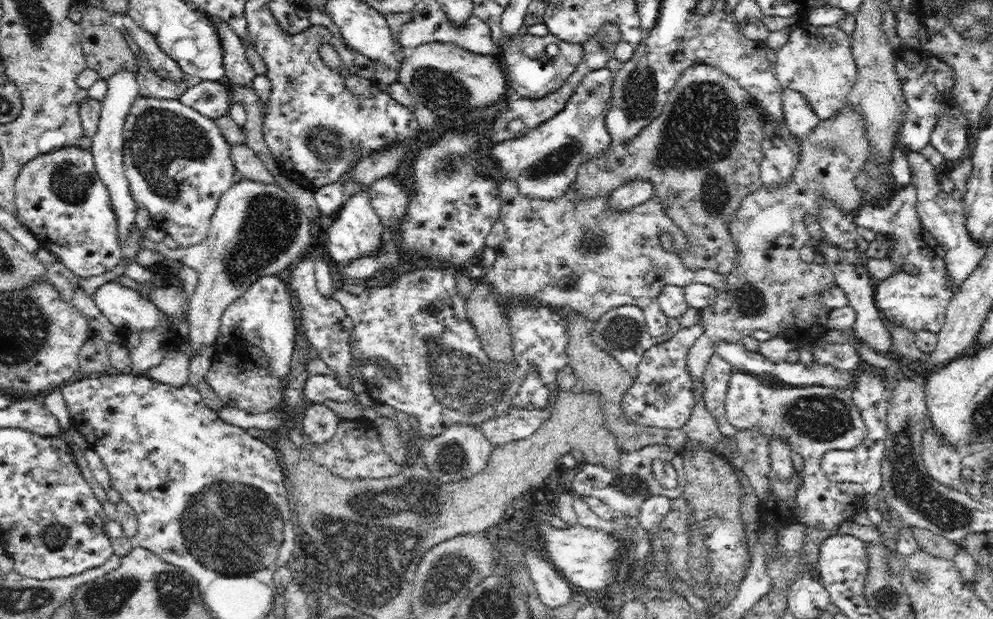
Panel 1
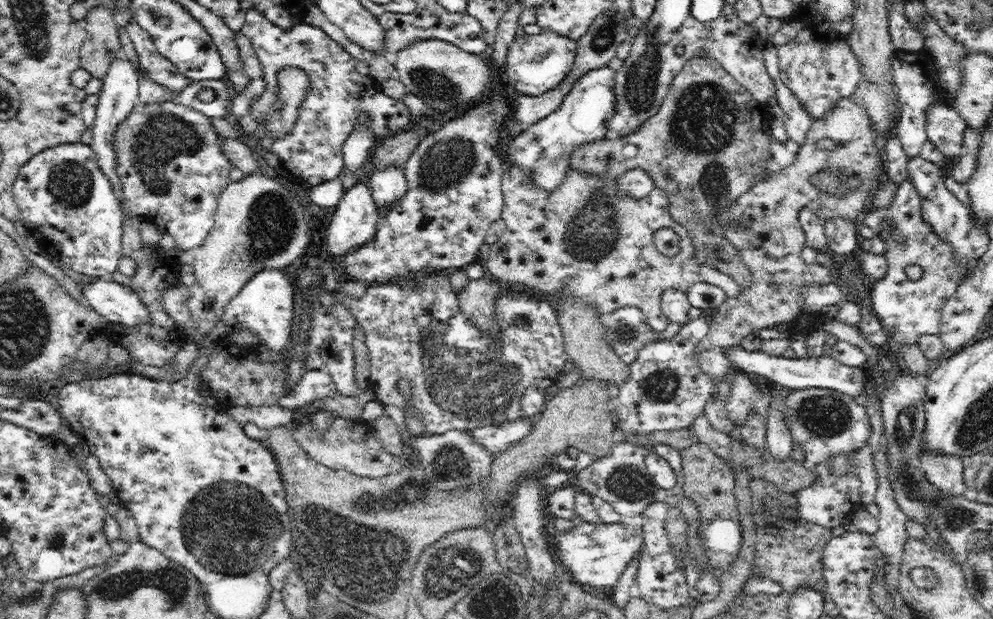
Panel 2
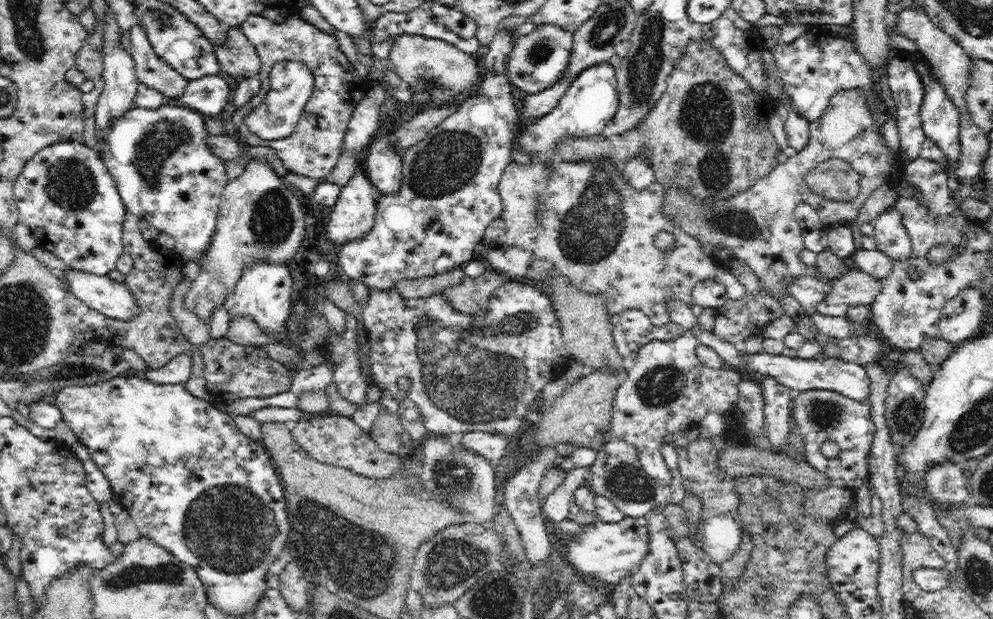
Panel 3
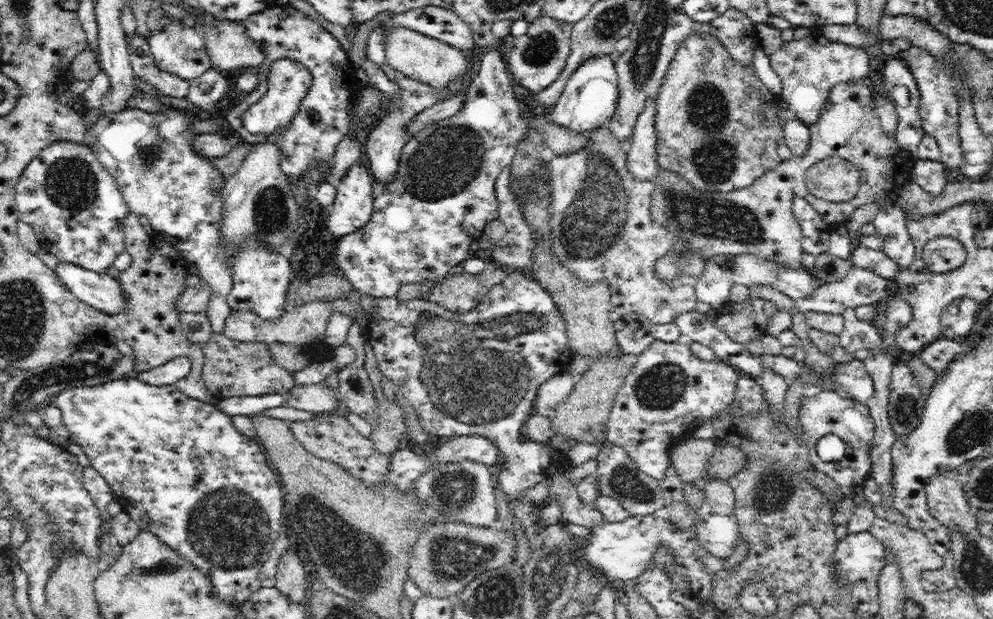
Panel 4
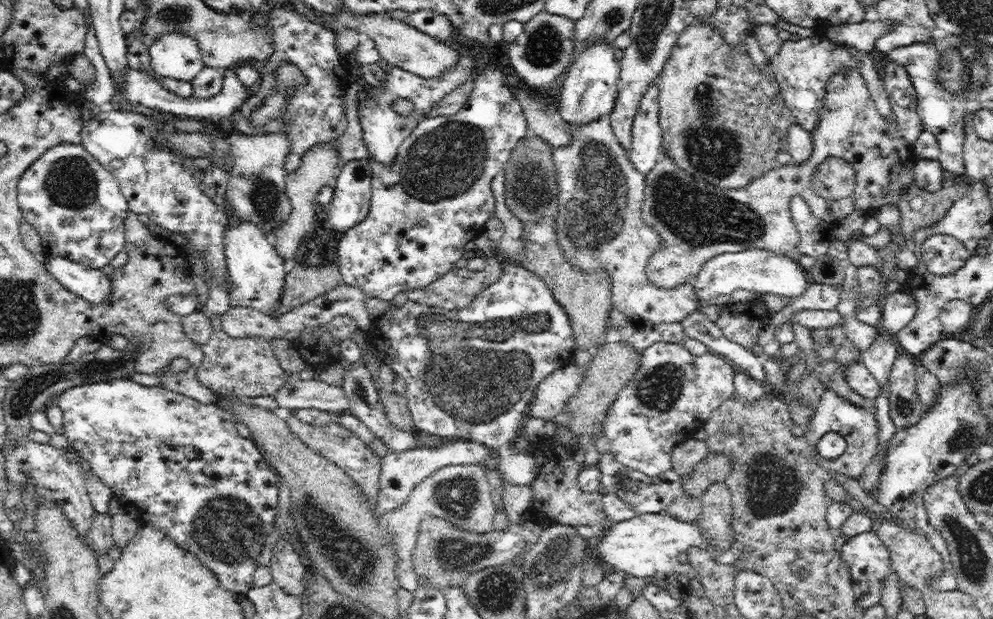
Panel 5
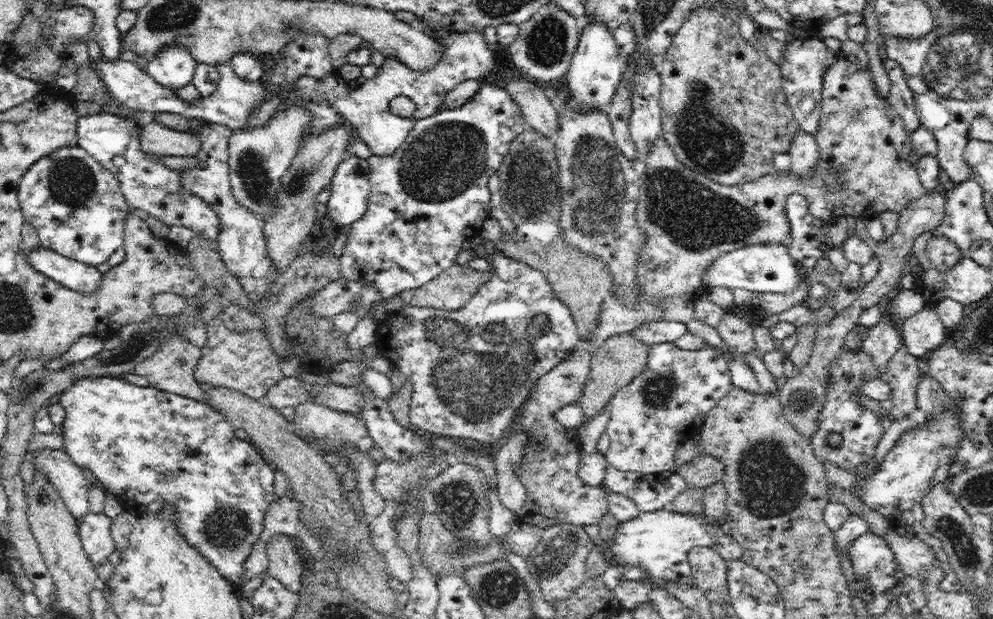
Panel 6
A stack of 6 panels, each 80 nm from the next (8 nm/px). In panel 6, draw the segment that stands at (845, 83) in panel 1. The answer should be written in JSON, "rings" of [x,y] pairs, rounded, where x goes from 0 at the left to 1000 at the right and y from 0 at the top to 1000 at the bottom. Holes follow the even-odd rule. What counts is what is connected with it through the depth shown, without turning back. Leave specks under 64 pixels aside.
{"rings":[[[821,60],[811,63],[796,63],[796,74],[791,81],[789,95],[784,100],[787,113],[787,134],[794,168],[797,171],[800,191],[806,208],[821,220],[827,189],[828,126],[832,110],[842,100],[847,90],[846,84],[840,84],[832,74],[828,61]]]}

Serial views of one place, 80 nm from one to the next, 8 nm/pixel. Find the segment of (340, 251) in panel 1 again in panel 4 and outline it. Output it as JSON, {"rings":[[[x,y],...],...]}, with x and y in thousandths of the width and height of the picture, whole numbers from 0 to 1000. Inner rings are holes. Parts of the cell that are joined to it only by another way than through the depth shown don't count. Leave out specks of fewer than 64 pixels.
{"rings":[[[368,255],[353,268],[331,336],[329,365],[332,381],[340,386],[371,362],[377,326],[376,291],[372,260]]]}

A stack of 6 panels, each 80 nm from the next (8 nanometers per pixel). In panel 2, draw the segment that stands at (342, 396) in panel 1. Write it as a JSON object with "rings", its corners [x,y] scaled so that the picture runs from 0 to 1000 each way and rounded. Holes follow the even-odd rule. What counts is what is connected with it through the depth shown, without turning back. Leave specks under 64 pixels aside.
{"rings":[[[327,593],[322,598],[310,598],[302,611],[296,630],[292,635],[288,633],[279,648],[279,654],[296,662],[304,656],[312,656],[317,648],[326,648],[338,633],[337,619]]]}

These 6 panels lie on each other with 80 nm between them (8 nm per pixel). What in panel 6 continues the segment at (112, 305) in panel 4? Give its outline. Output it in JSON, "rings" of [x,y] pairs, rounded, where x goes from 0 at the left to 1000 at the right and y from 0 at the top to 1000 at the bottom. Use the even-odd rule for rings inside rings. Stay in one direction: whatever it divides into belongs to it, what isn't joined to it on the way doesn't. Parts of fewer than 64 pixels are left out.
{"rings":[[[41,394],[31,405],[24,402],[24,415],[28,415],[36,438],[73,468],[93,475],[103,457],[103,441],[97,431],[65,415]]]}

